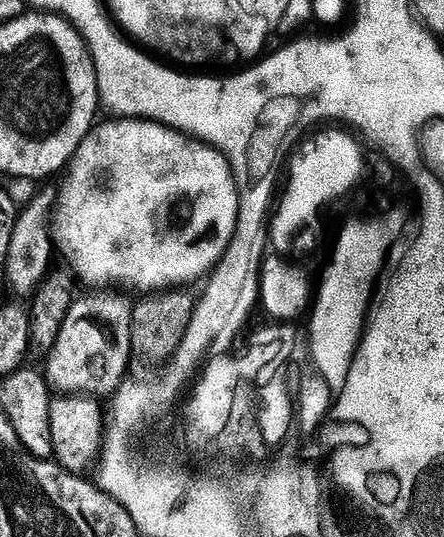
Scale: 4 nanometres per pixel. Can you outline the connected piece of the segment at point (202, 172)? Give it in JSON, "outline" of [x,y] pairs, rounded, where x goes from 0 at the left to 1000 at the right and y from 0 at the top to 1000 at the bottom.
{"outline":[[[248,222],[214,231],[167,283],[117,389],[117,449],[194,531],[277,531],[315,549],[453,525],[491,495],[536,421],[541,345],[491,277],[354,225]]]}

